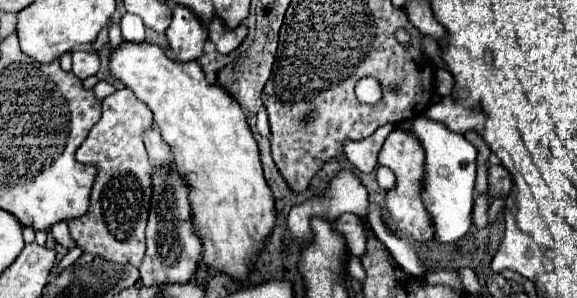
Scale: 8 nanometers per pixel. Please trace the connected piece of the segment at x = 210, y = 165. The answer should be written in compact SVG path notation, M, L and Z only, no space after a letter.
M123 43L121 47L113 49L109 67L111 73L151 109L153 121L159 127L163 141L171 147L173 161L179 173L183 175L183 179L187 179L187 185L191 189L193 227L203 241L201 261L213 271L225 271L235 279L245 279L249 275L253 259L257 257L263 241L269 237L275 225L275 205L271 189L263 179L257 141L239 103L219 85L207 83L205 73L201 71L197 61L171 61L159 45Z

